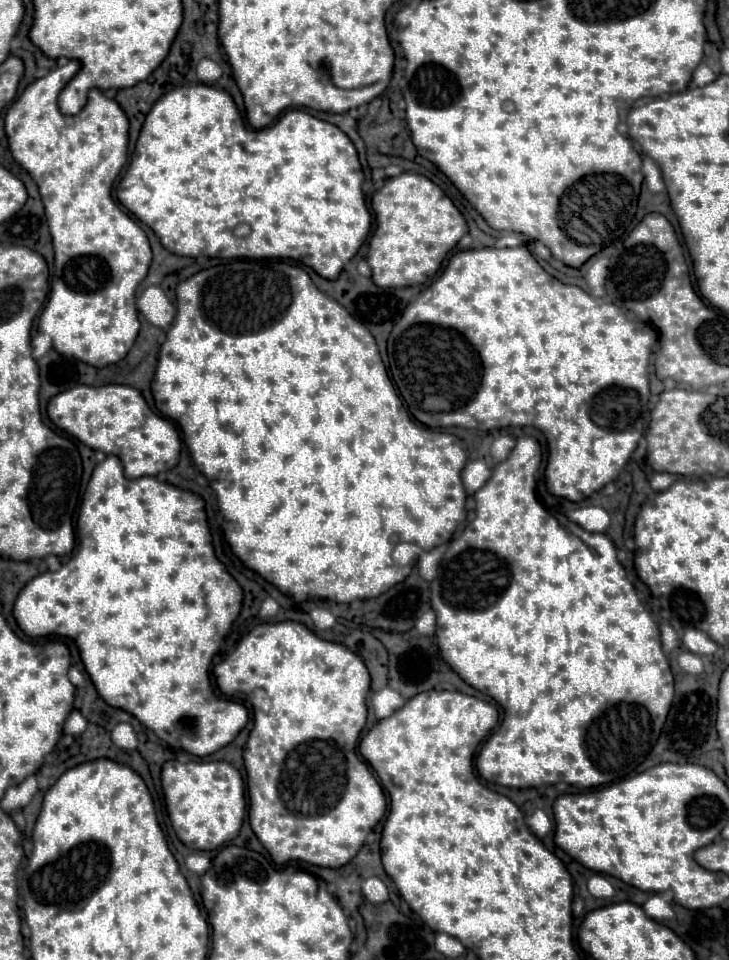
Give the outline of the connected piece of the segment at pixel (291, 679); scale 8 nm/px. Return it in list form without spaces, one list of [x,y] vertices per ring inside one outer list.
[[[281,621],[281,623],[261,623],[261,625],[257,625],[249,635],[245,635],[241,639],[241,643],[237,645],[237,649],[231,655],[227,655],[219,665],[215,665],[213,673],[217,677],[219,689],[225,695],[237,697],[241,701],[245,701],[249,697],[251,705],[255,709],[255,725],[253,725],[251,737],[245,745],[247,753],[243,751],[243,759],[247,761],[247,765],[245,765],[245,769],[247,769],[247,791],[249,791],[249,801],[251,801],[251,805],[249,805],[249,823],[251,823],[251,829],[255,831],[255,835],[259,837],[259,841],[263,843],[263,847],[269,851],[271,859],[275,863],[301,859],[301,861],[307,861],[307,863],[313,863],[313,865],[319,865],[319,867],[343,867],[345,863],[349,863],[357,855],[361,845],[365,843],[368,832],[379,823],[379,819],[387,811],[387,799],[385,799],[385,793],[383,793],[381,785],[377,783],[377,779],[369,771],[367,763],[357,753],[359,735],[361,735],[361,731],[367,723],[367,703],[365,703],[365,699],[367,699],[367,693],[369,693],[369,687],[371,687],[371,675],[365,667],[365,661],[341,643],[321,639],[319,635],[315,635],[311,629],[307,629],[299,621]]]

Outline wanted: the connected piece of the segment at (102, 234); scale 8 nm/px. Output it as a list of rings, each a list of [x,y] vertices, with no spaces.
[[[71,59],[63,67],[33,81],[9,107],[5,131],[13,159],[31,173],[39,187],[55,247],[55,273],[51,277],[49,301],[39,317],[39,331],[51,337],[53,349],[61,355],[75,357],[93,367],[105,367],[121,361],[137,339],[141,323],[135,291],[149,271],[153,253],[145,231],[121,211],[111,197],[111,187],[127,161],[129,119],[125,111],[115,99],[105,97],[101,91],[91,91],[89,103],[73,117],[59,111],[57,97],[60,90],[78,71],[79,61]]]

